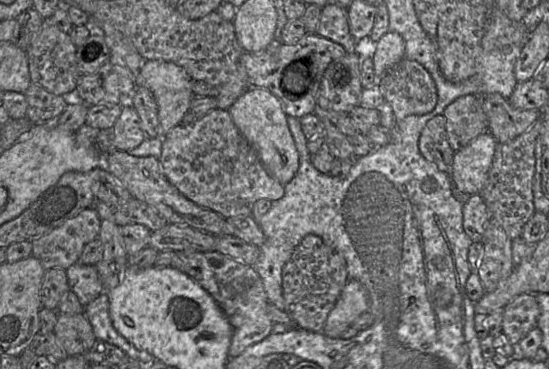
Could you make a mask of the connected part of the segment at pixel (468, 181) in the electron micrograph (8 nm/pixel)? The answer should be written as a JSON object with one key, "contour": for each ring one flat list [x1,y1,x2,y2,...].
{"contour":[[487,130,455,152,451,181,457,189,470,196,480,193,487,182,497,144]]}

